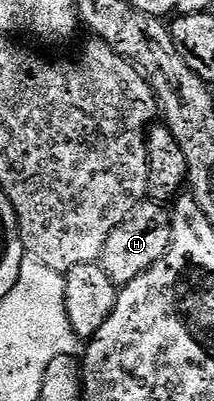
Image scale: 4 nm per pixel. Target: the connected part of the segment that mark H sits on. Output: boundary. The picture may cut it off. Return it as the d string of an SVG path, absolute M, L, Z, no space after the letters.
M155 201L139 203L132 215L122 221L106 239L106 245L99 257L99 264L112 283L123 285L134 281L146 269L150 269L170 249L172 244L172 217L167 206Z

